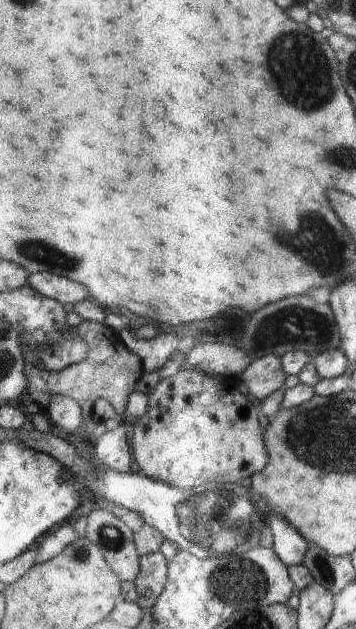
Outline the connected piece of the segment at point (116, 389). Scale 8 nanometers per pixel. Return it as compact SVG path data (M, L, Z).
M90 322L70 327L68 334L71 338L85 338L89 344L89 357L81 363L66 367L63 371L41 369L25 360L24 374L26 375L27 391L32 395L34 391L42 391L62 396L69 396L83 406L86 416L97 411L97 403L107 399L119 415L124 415L129 397L135 391L135 383L143 373L141 358L129 351L121 337L121 331L114 330L109 323Z

